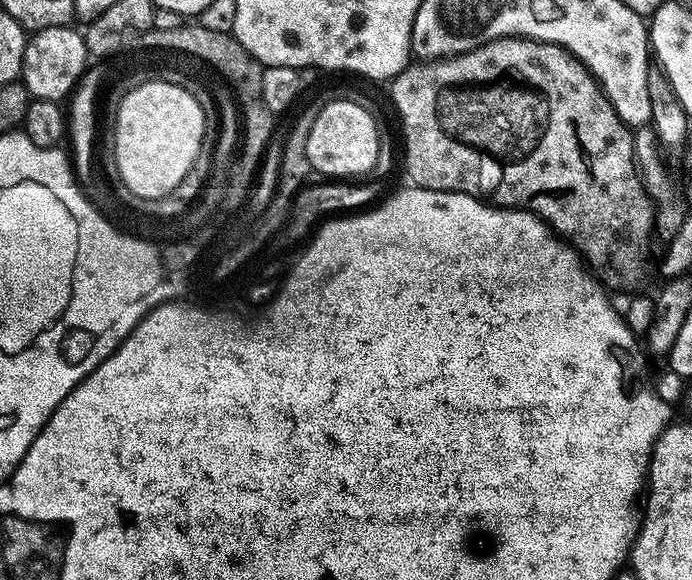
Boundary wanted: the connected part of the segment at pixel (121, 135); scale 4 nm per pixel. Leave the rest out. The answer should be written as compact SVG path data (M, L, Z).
M148 81L137 89L131 90L121 100L116 116L116 126L110 135L111 151L116 155L118 174L122 182L138 198L162 200L170 194L191 166L204 136L204 114L194 95L180 86L164 81Z

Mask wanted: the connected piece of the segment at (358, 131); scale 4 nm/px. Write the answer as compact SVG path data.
M334 100L326 104L314 126L310 126L310 138L306 138L306 154L312 163L313 173L321 172L324 178L364 178L371 173L378 155L378 130L375 129L375 118L369 109L355 105L348 100Z

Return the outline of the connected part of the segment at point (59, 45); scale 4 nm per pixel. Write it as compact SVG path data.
M54 26L41 32L31 33L27 37L19 79L22 81L24 87L28 89L29 97L38 100L54 100L57 102L71 97L72 89L75 88L76 84L80 81L80 77L84 75L90 64L90 57L84 45L83 35L79 31L75 32L74 29L75 27L72 26L67 28Z

